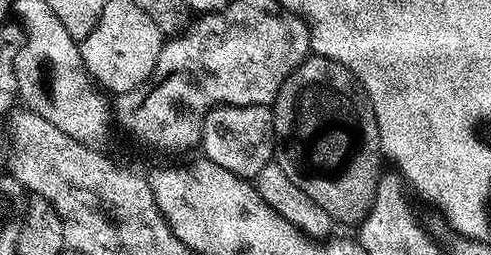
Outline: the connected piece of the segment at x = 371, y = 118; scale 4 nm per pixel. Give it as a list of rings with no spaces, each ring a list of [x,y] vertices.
[[[310,55],[301,62],[301,66],[293,74],[297,76],[297,81],[301,81],[301,77],[305,77],[305,81],[329,81],[329,85],[337,85],[337,89],[345,89],[345,93],[349,93],[349,97],[353,97],[353,101],[357,101],[357,113],[361,113],[361,125],[365,125],[365,145],[361,145],[361,153],[357,153],[357,161],[353,161],[353,165],[349,165],[349,173],[345,173],[345,177],[341,177],[341,181],[305,181],[305,177],[297,177],[297,173],[293,173],[293,165],[289,165],[289,161],[275,161],[275,163],[279,167],[283,167],[283,171],[287,171],[287,175],[291,179],[291,183],[295,183],[295,187],[303,190],[315,203],[319,203],[319,207],[323,207],[323,211],[327,211],[327,215],[334,222],[342,221],[345,225],[360,226],[371,211],[377,184],[383,172],[383,166],[381,166],[383,154],[375,111],[369,106],[365,92],[353,78],[353,72],[331,59]]]

